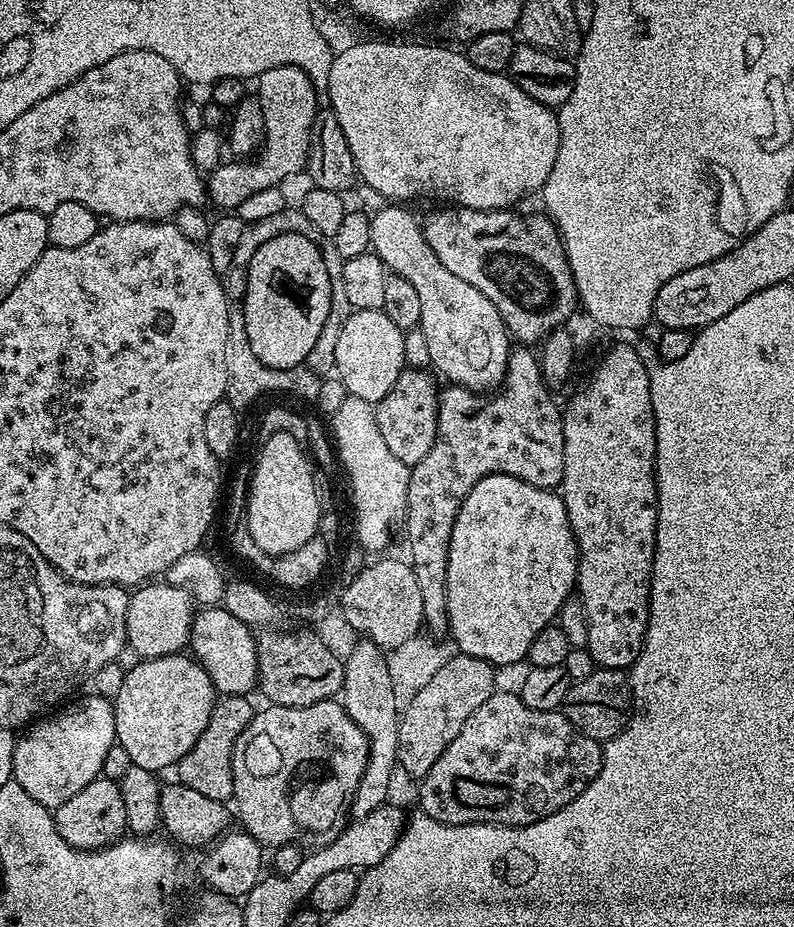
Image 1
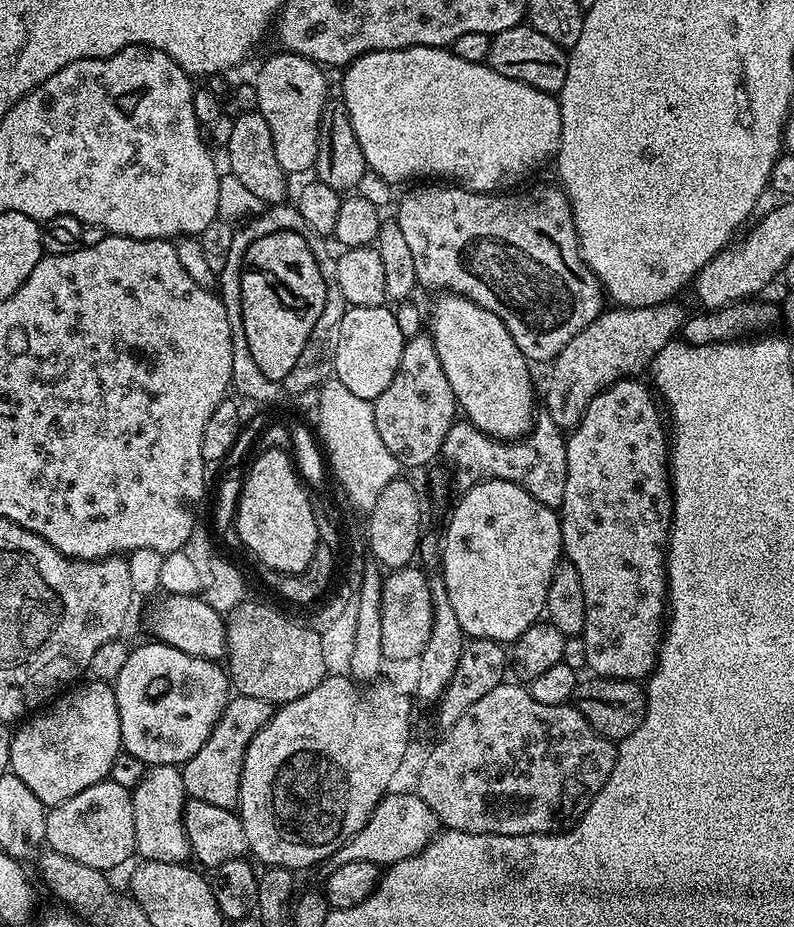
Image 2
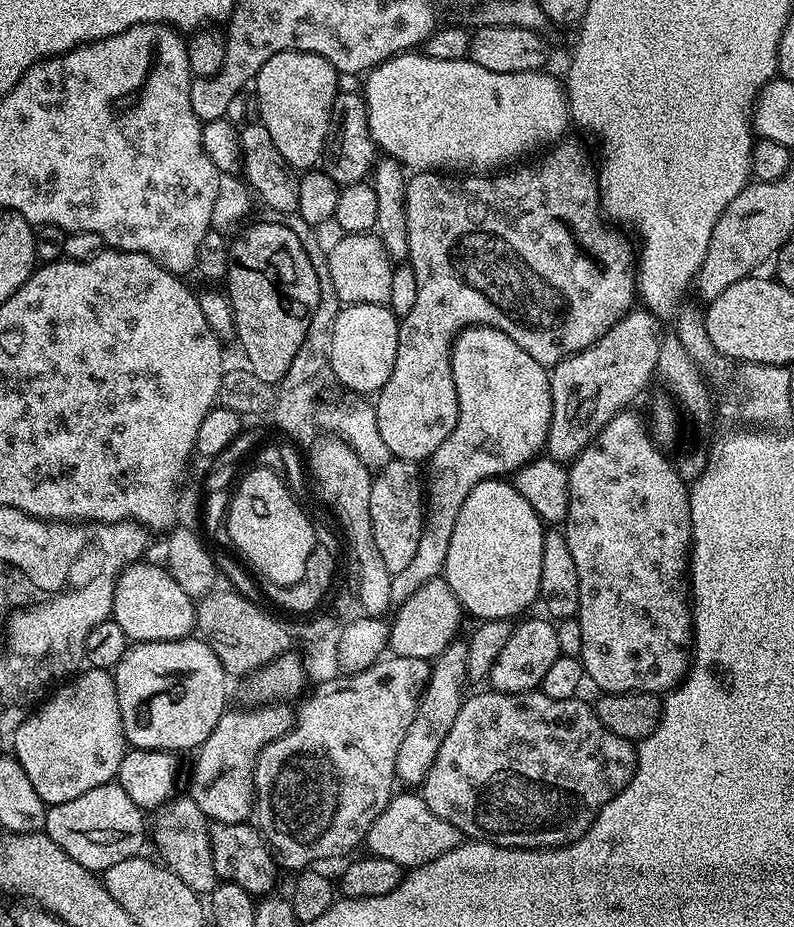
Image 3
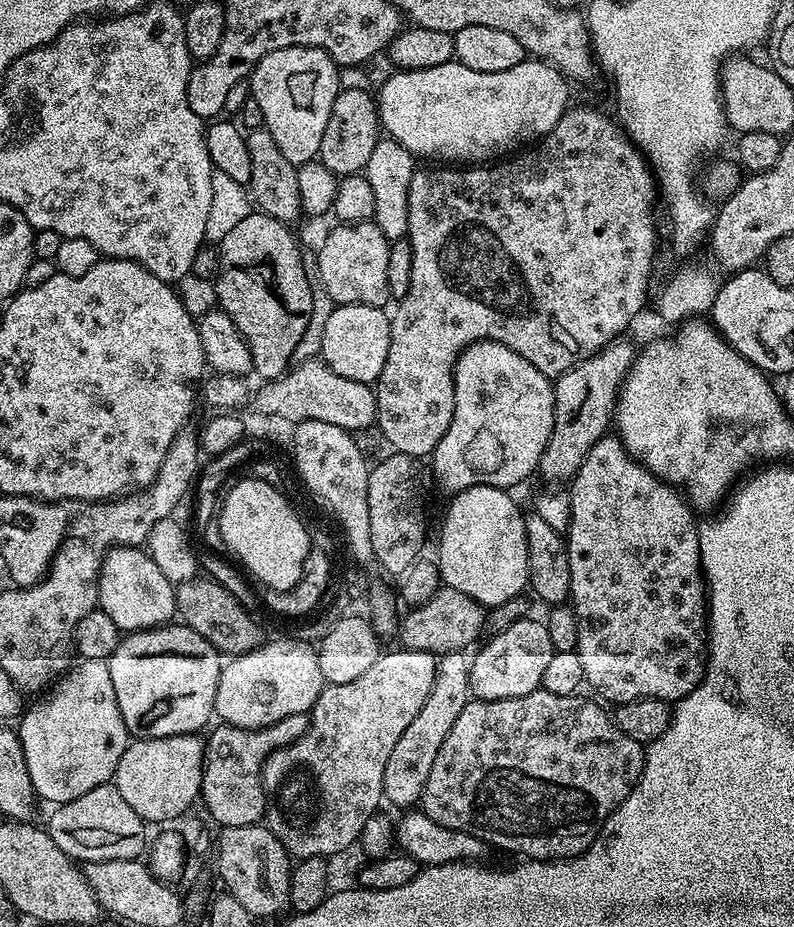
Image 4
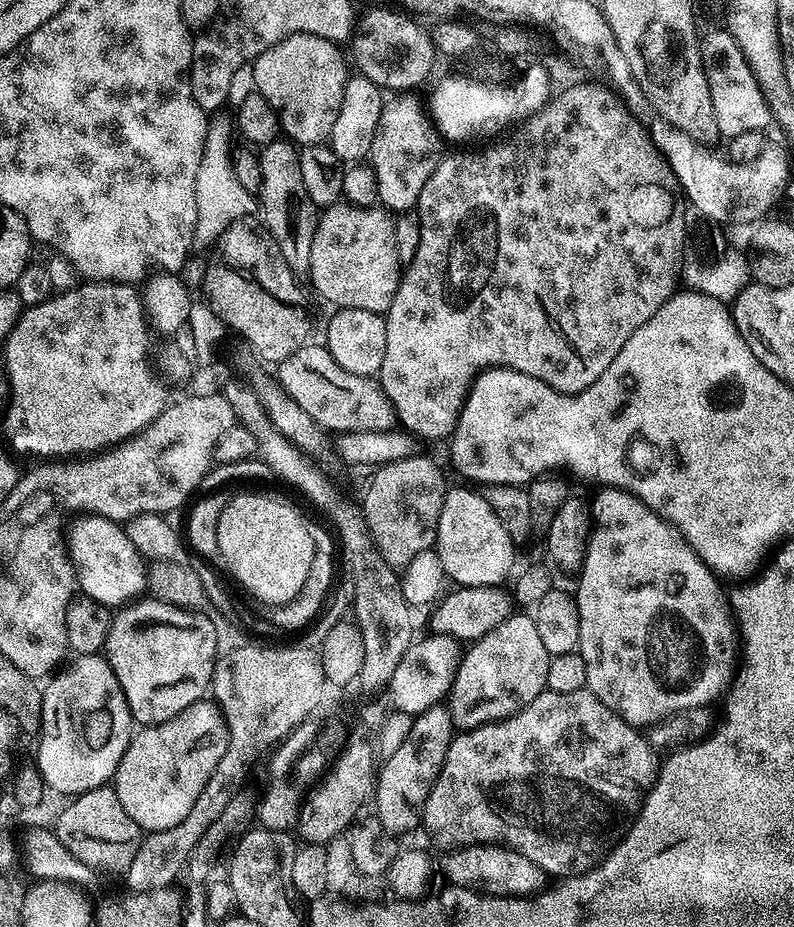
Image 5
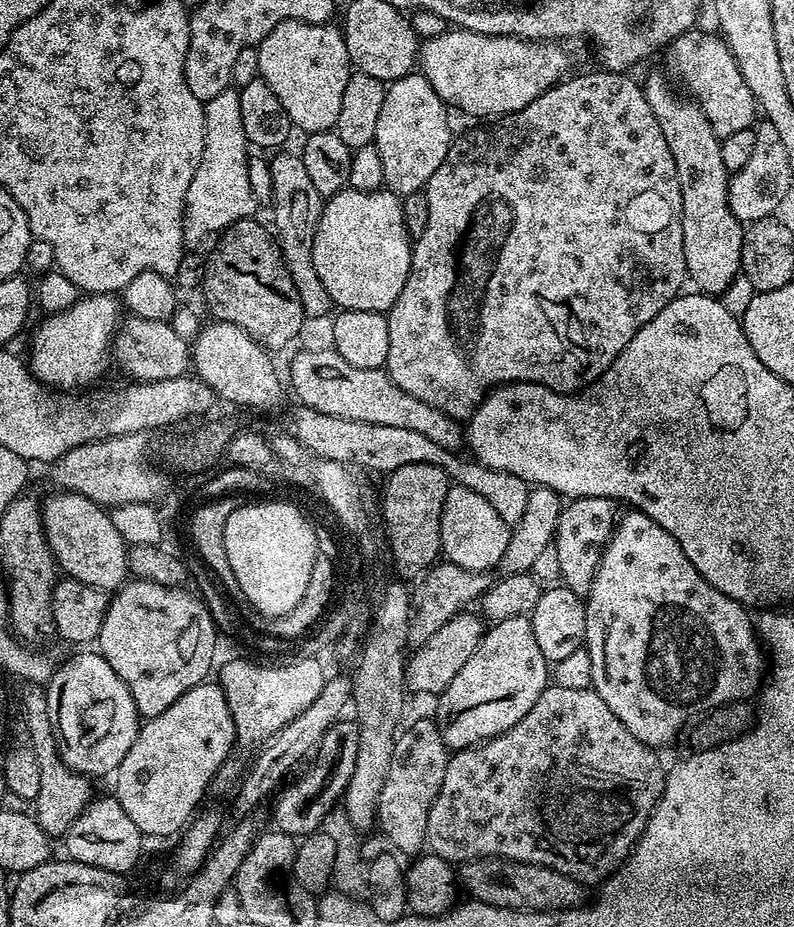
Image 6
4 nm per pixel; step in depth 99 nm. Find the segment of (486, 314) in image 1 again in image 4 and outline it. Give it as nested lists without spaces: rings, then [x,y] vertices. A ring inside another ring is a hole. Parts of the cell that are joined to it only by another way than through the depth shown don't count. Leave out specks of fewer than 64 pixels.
[[[480,340],[476,344],[471,344],[466,348],[463,354],[458,358],[456,363],[456,377],[454,378],[454,418],[450,422],[450,426],[446,430],[446,434],[442,434],[442,438],[438,442],[438,446],[432,451],[430,463],[432,463],[432,472],[440,479],[442,487],[448,491],[448,494],[455,494],[466,490],[470,486],[494,486],[505,490],[515,489],[515,484],[520,484],[527,478],[531,472],[535,473],[540,466],[540,459],[546,450],[546,442],[552,433],[554,426],[554,402],[556,401],[556,390],[553,381],[546,375],[542,374],[542,370],[538,370],[535,366],[530,366],[530,362],[526,362],[526,358],[522,358],[522,354],[514,354],[514,350],[510,350],[510,346],[502,346],[502,342],[494,342],[493,340]]]

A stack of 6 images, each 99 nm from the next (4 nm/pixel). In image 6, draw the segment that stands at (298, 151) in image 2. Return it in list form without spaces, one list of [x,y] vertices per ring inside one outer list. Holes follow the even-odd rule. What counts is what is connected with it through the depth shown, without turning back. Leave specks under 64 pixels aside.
[[[283,20],[258,46],[259,79],[274,90],[293,129],[301,128],[304,134],[335,129],[338,110],[342,110],[342,93],[354,73],[343,31],[334,25]]]

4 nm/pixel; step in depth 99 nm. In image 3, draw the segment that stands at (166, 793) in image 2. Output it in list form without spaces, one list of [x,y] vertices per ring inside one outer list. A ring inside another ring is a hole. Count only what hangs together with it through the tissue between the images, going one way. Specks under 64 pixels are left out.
[[[191,795],[178,796],[155,809],[153,816],[156,817],[150,820],[150,844],[156,847],[155,855],[164,867],[178,874],[186,886],[201,894],[211,894],[216,888],[218,877],[214,870],[214,854],[210,850],[210,821],[202,814],[202,810],[198,810],[198,802],[194,802]]]

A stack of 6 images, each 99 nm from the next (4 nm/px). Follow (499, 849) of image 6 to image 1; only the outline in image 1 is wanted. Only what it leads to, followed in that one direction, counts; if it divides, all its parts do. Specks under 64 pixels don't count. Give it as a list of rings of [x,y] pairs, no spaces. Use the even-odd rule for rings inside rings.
[[[495,691],[490,698],[486,698],[486,702],[482,702],[482,706],[478,706],[478,710],[474,710],[466,726],[462,726],[458,738],[454,738],[454,742],[446,748],[442,758],[430,770],[430,774],[423,777],[420,804],[424,808],[421,809],[423,815],[441,820],[443,824],[505,824],[511,828],[525,828],[527,824],[533,824],[562,810],[571,800],[578,798],[578,794],[582,794],[582,790],[586,790],[588,783],[600,773],[603,761],[604,749],[601,741],[582,734],[564,717],[563,711],[530,710],[530,706],[526,706],[526,702],[522,702],[522,698],[517,693]]]

